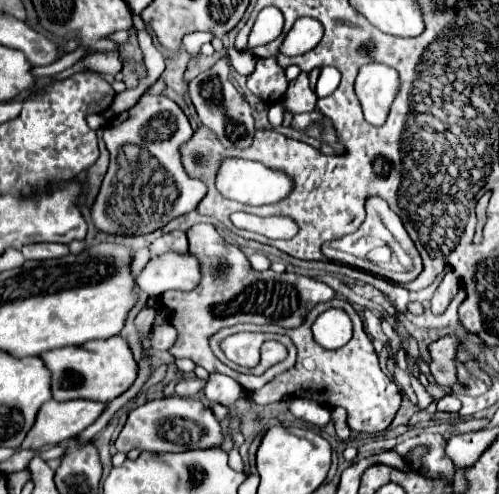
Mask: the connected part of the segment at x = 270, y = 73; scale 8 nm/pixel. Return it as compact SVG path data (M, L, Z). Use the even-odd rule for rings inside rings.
M270 57L256 61L256 69L248 77L246 87L264 103L276 103L284 97L288 85L285 70L276 63L274 57Z

